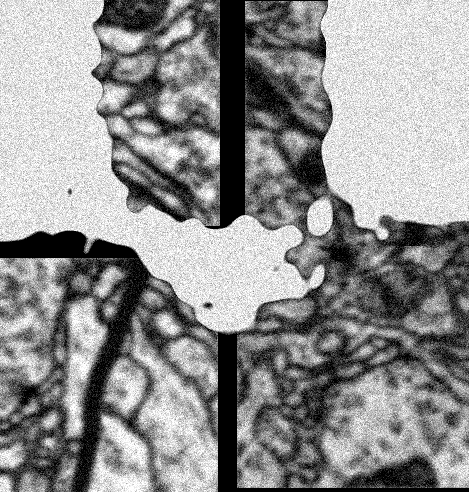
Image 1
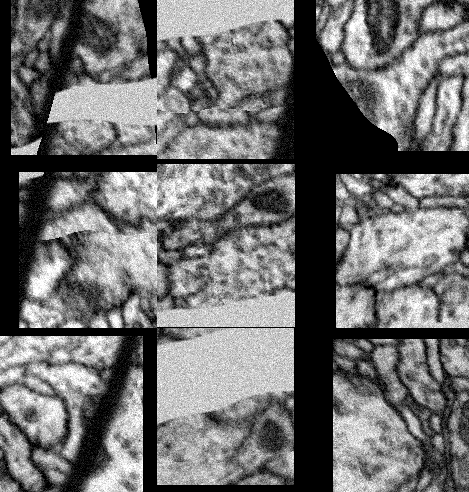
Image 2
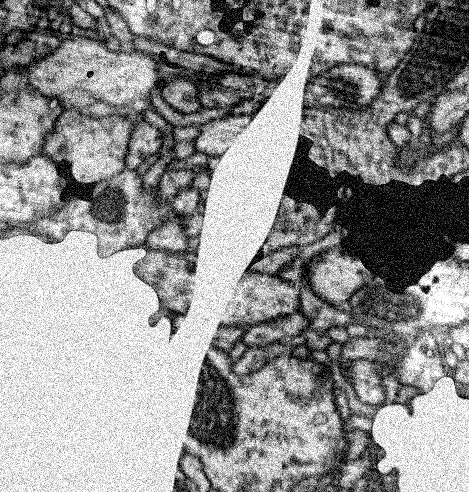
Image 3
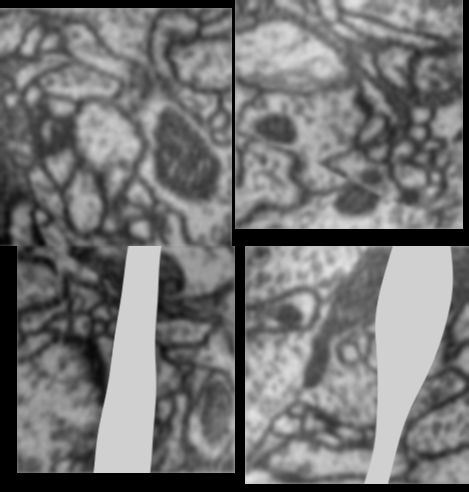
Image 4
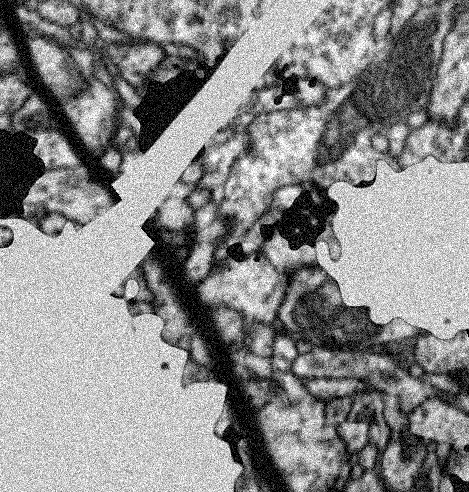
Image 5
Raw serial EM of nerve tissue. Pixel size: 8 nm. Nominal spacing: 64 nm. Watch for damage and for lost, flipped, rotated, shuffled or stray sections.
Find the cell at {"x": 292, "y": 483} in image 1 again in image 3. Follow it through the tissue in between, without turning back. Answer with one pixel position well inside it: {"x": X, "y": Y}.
{"x": 223, "y": 338}

